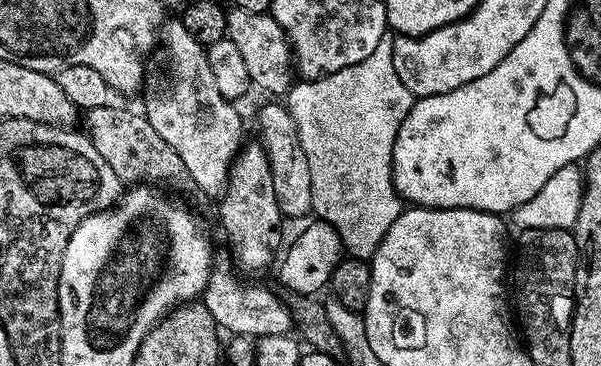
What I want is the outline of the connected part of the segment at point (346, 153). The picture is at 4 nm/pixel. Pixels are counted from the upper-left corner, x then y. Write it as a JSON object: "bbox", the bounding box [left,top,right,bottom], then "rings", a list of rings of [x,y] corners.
{"bbox":[287,39,414,259],"rings":[[[389,39],[381,41],[367,59],[318,81],[298,80],[287,94],[287,108],[295,119],[297,134],[311,167],[313,213],[335,227],[342,250],[350,257],[372,259],[383,235],[391,231],[391,223],[403,212],[403,202],[393,186],[393,148],[395,135],[403,119],[407,119],[414,100],[413,93],[403,87],[403,79],[395,75],[393,43]]]}

